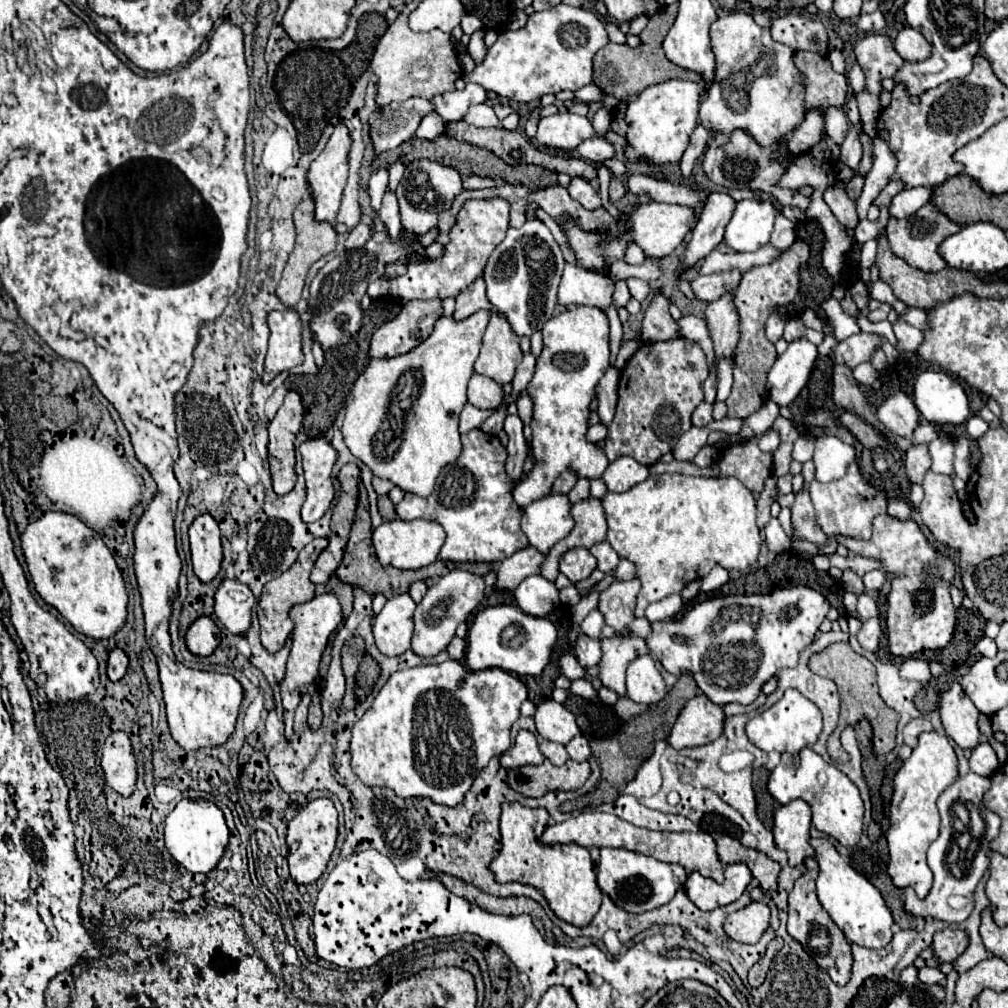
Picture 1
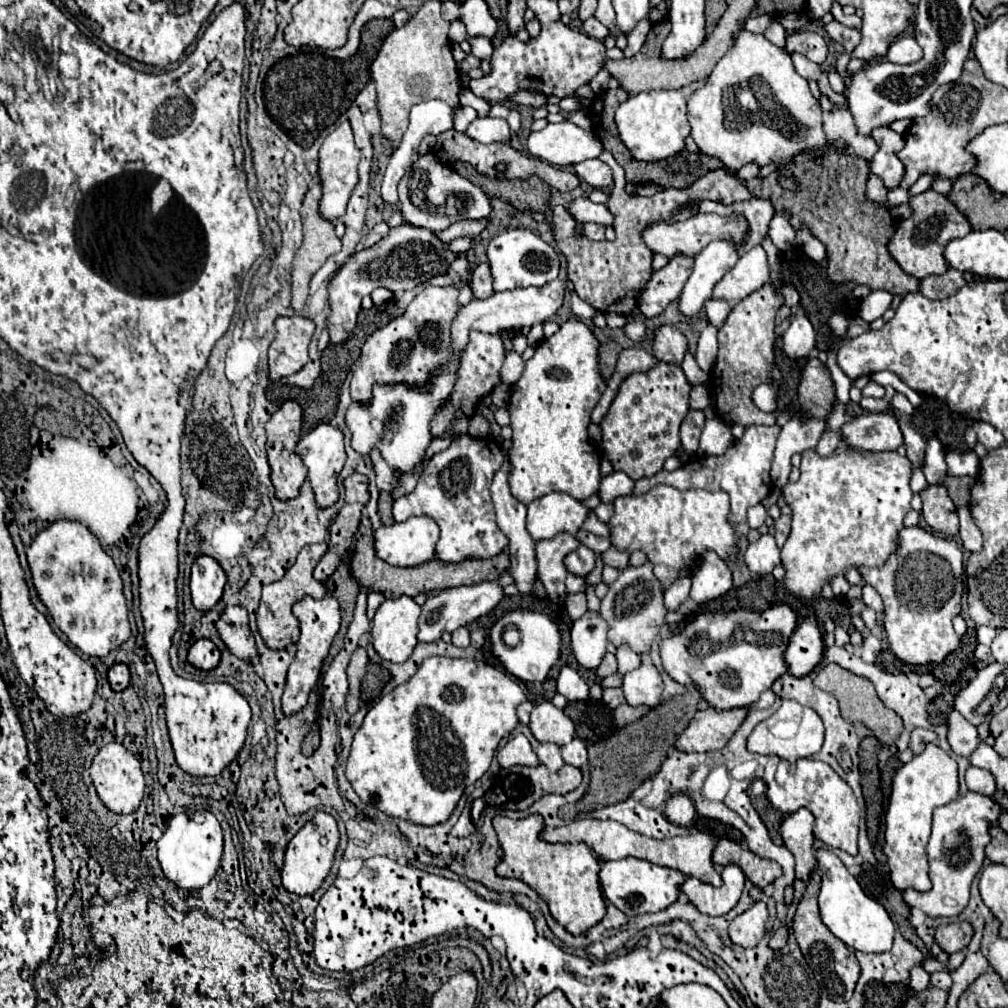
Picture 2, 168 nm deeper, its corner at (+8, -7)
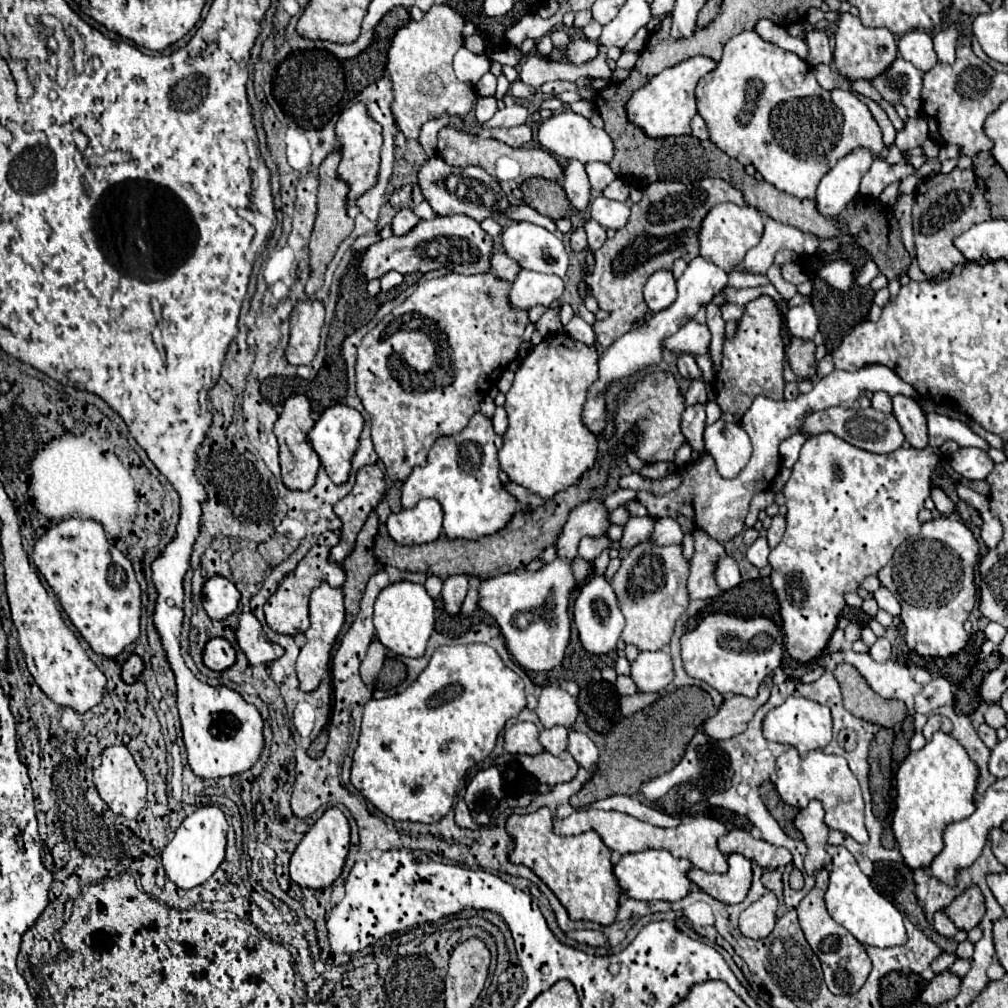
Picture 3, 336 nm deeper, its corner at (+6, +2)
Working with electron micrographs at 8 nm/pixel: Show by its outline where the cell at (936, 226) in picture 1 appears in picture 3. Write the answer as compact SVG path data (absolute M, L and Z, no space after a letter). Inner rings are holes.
M953 169L943 175L925 179L915 191L913 205L913 237L915 237L915 257L919 267L927 275L937 275L943 269L953 269L959 263L965 263L965 257L953 247L953 239L967 231L975 223L989 221L989 205L983 197L983 191L975 183L971 169Z

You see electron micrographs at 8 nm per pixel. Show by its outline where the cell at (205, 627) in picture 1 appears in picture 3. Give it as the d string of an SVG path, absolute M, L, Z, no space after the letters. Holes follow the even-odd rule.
M223 637L209 639L203 649L203 663L215 671L223 671L223 669L231 667L235 663L235 651L233 651L231 643Z

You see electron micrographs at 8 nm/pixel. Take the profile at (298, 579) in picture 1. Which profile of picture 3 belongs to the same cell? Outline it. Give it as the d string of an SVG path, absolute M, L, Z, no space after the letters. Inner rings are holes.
M325 531L317 543L307 551L307 555L297 563L297 567L285 575L277 587L277 591L267 599L265 603L265 619L267 625L283 635L295 635L303 633L309 627L309 593L313 587L317 587L321 581L329 583L331 587L341 587L345 581L345 573L337 563L329 561L329 551L333 545L337 545L339 537L333 531Z

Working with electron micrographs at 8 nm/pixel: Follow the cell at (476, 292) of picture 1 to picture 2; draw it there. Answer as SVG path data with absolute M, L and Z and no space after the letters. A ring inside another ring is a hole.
M489 262L479 264L473 270L473 298L489 298L493 294L493 278Z

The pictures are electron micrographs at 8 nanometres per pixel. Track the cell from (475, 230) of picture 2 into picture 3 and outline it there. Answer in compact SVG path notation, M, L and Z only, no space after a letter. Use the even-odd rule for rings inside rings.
M523 203L523 205L509 205L509 207L503 211L503 215L509 217L509 219L513 219L513 221L529 221L529 223L541 225L541 227L549 229L551 233L557 231L553 219L549 219L549 217L545 217L545 215L541 215L541 213L537 213L535 209L531 209L531 207L525 205L525 203Z

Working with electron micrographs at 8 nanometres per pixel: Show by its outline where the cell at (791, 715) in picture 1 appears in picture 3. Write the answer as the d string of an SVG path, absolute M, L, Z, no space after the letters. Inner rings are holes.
M789 697L783 705L771 709L763 719L763 737L775 743L791 745L805 755L813 749L823 749L831 741L831 711L829 707L805 699L805 697Z

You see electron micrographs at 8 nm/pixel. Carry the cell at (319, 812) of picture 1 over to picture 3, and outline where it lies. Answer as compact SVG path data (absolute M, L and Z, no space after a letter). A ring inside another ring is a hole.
M327 809L313 825L311 829L303 835L299 845L295 847L289 863L289 875L299 887L309 887L309 889L323 889L331 885L343 869L345 857L349 849L349 823L347 817L339 809Z

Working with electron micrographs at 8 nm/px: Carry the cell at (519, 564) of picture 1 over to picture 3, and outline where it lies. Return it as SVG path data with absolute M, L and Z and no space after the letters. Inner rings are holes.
M591 499L591 501L577 505L569 513L567 523L563 525L561 533L557 535L557 541L555 541L557 557L559 559L577 557L577 545L579 545L581 537L585 537L585 535L599 537L599 535L607 533L609 525L611 523L607 519L601 499Z

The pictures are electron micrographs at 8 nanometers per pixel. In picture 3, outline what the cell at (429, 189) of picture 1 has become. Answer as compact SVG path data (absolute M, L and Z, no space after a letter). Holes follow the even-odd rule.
M431 155L419 167L417 181L419 181L425 201L433 207L437 215L467 215L475 221L483 221L487 217L499 215L509 205L497 181L493 181L493 177L489 177L489 173L485 173L481 167L473 167L473 165L465 169L453 167L453 165L447 165L437 155Z

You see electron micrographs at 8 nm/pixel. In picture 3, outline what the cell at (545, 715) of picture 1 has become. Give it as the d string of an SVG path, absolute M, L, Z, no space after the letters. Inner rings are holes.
M547 685L543 687L541 695L539 695L539 705L535 709L539 721L543 723L543 727L555 727L555 725L563 725L563 727L571 727L579 715L575 697L571 697L563 687L553 687Z

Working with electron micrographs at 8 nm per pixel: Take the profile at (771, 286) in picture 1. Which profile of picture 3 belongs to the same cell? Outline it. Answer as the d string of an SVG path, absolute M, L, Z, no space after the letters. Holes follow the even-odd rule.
M761 295L745 305L743 317L737 321L735 335L723 343L721 371L713 381L715 401L723 413L735 415L737 421L751 407L753 399L763 395L773 401L783 401L783 341L781 341L781 315L769 295Z

